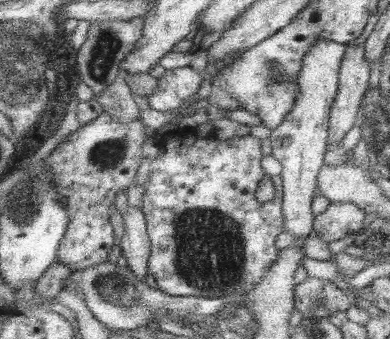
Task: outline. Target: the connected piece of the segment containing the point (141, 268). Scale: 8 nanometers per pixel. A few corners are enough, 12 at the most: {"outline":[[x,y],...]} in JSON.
{"outline":[[137,206],[122,215],[127,266],[139,280],[150,273],[148,222]]}

